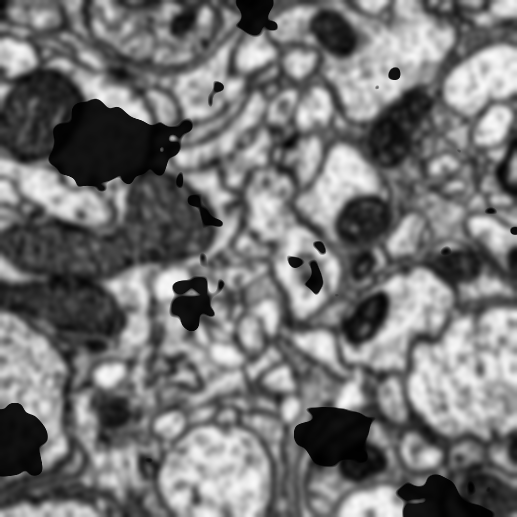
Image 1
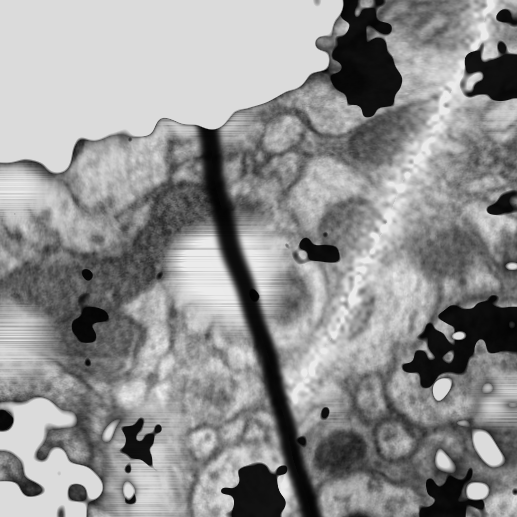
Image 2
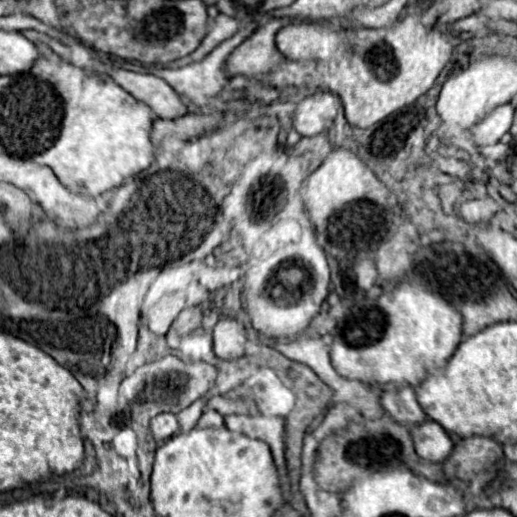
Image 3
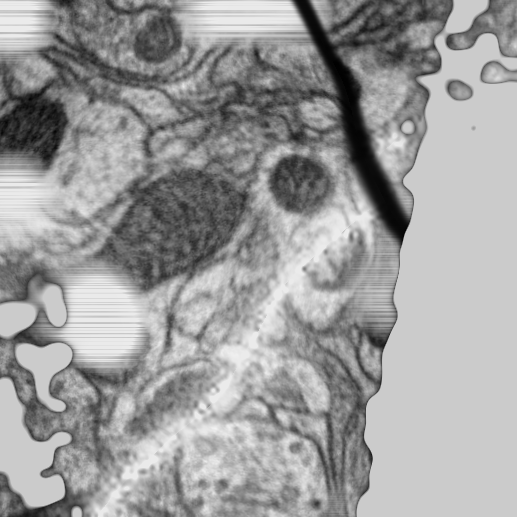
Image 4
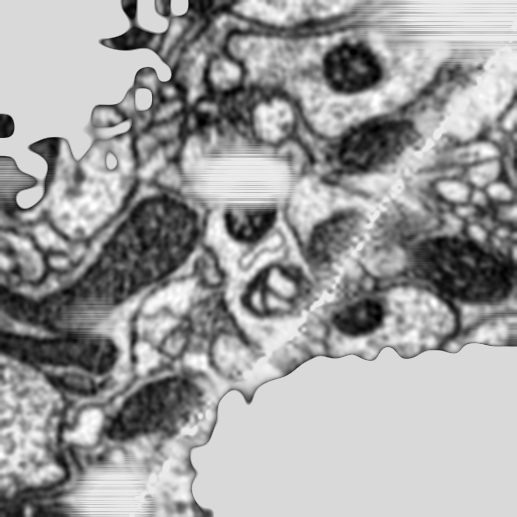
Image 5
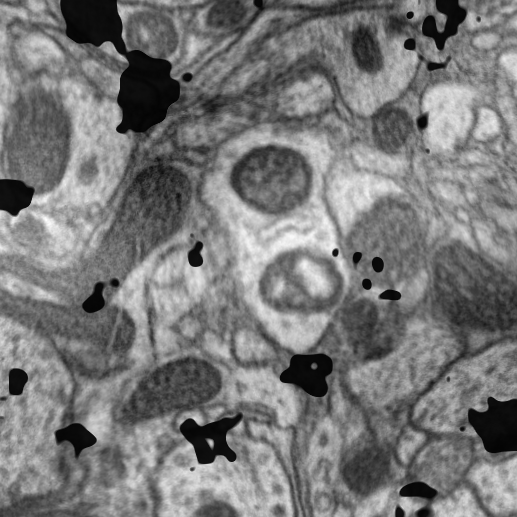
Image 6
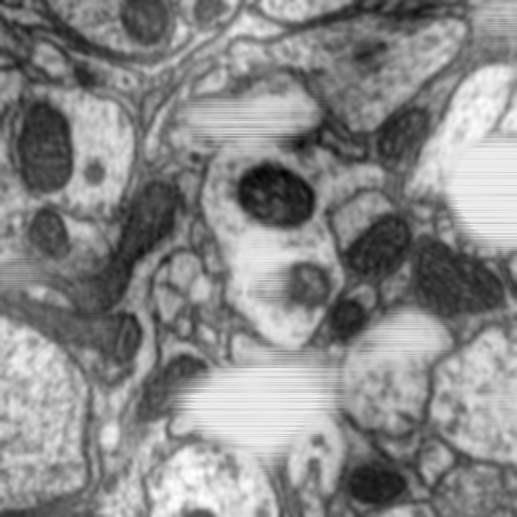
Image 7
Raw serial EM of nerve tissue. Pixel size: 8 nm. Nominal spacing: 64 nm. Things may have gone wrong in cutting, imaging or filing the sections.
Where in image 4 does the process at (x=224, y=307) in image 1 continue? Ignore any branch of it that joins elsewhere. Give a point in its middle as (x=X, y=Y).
(x=217, y=329)

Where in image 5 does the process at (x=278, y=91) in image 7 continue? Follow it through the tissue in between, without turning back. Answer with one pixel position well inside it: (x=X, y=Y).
(x=274, y=120)

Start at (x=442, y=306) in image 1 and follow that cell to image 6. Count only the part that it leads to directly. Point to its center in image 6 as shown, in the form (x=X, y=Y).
(x=396, y=369)

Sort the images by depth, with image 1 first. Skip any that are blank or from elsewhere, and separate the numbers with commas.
1, 2, 3, 4, 5, 6, 7

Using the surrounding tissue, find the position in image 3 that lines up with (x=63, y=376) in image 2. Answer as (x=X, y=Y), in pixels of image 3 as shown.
(x=57, y=370)

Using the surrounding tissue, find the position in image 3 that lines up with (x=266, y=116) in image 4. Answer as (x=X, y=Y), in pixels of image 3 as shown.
(x=263, y=117)

